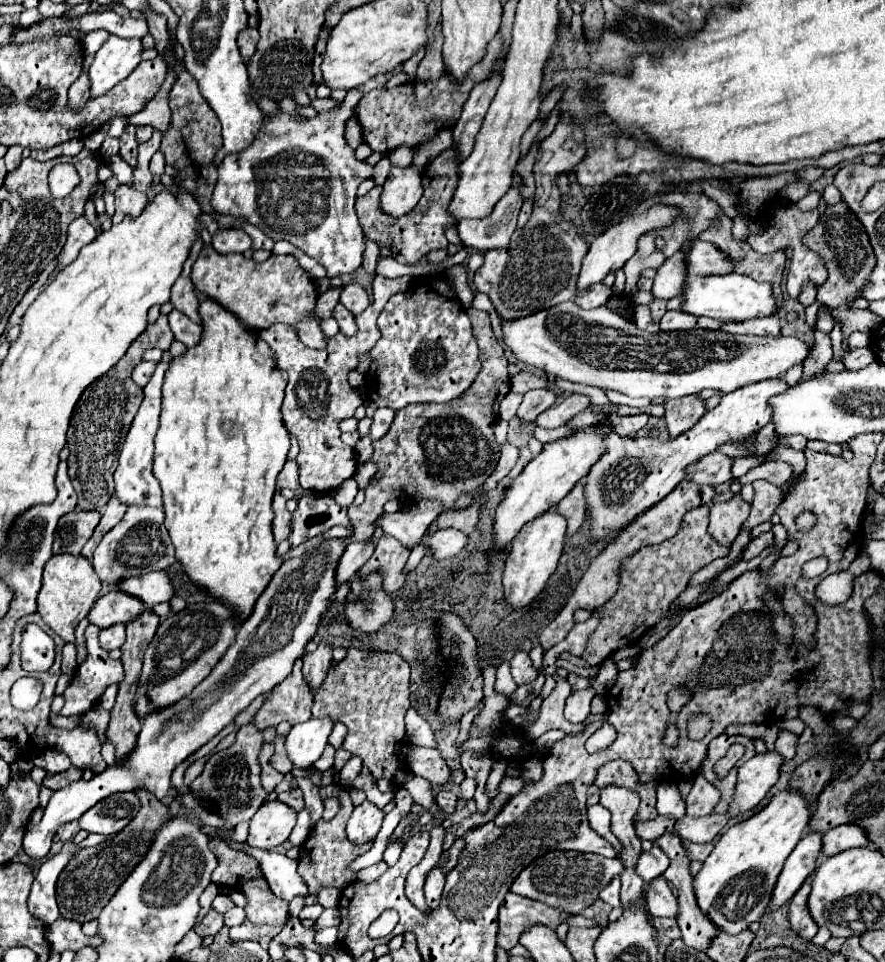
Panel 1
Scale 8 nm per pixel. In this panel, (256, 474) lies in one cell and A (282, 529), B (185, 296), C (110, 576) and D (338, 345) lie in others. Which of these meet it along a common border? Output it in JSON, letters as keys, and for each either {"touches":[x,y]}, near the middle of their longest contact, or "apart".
{"A":{"touches":[273,517]},"B":{"touches":[199,313]},"C":{"touches":[169,535]},"D":{"touches":[284,373]}}

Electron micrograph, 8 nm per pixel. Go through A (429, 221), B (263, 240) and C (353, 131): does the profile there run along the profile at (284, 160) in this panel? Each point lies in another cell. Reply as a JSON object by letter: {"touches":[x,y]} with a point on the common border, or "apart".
{"A":{"touches":[358,218]},"B":{"touches":[261,230]},"C":{"touches":[345,137]}}

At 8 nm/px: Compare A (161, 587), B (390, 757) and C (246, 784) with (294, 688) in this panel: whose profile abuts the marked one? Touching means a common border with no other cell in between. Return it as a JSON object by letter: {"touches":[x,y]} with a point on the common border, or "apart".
{"A":"apart","B":{"touches":[309,686]},"C":{"touches":[256,728]}}

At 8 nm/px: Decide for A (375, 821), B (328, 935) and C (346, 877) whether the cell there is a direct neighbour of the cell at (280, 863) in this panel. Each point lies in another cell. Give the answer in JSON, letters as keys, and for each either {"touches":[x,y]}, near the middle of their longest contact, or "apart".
{"A":"apart","B":"apart","C":{"touches":[302,878]}}

